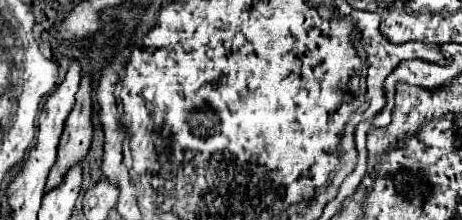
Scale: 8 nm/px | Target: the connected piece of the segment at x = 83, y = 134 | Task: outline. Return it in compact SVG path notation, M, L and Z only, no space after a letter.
M83 75L79 91L75 95L75 107L65 121L65 131L61 135L57 161L51 167L51 173L47 177L45 193L59 187L65 173L87 155L89 145L91 145L91 135L93 135L93 127L91 127L91 77Z

